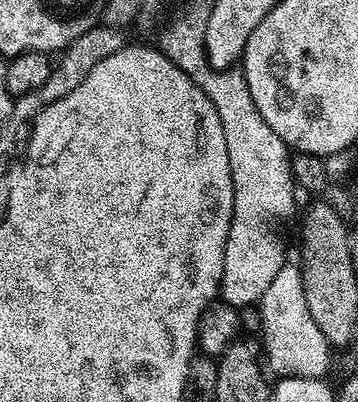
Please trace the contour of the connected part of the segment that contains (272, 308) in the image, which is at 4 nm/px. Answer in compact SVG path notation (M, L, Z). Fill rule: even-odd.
M292 261L285 262L282 269L274 277L270 289L262 293L258 304L261 311L261 332L264 337L264 359L268 362L267 370L273 371L273 376L283 377L297 375L307 379L318 379L327 376L328 339L314 325L314 317L310 317L310 309L306 309L304 296L304 272Z

